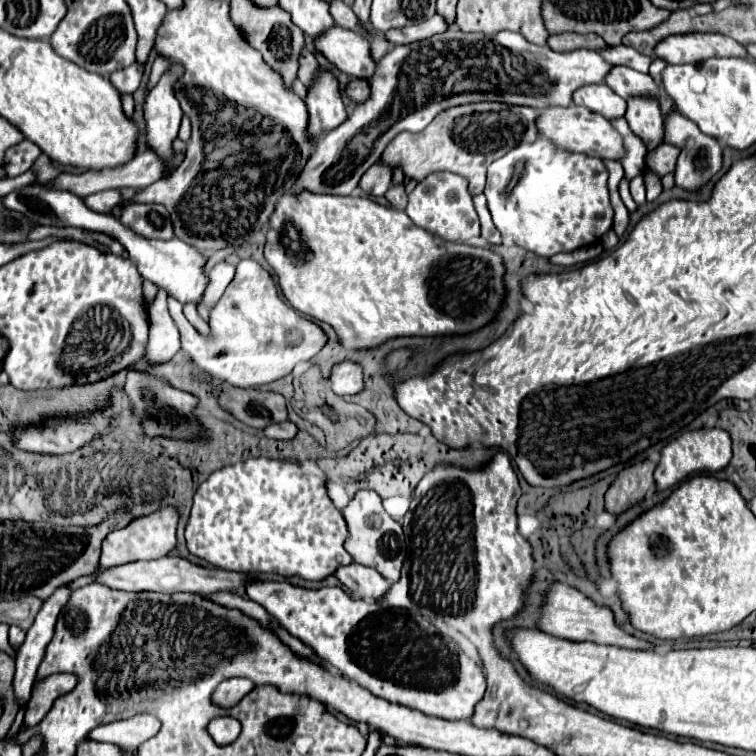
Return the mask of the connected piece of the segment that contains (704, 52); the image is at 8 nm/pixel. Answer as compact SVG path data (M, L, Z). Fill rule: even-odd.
M688 32L672 34L654 46L654 54L668 64L688 64L712 56L746 56L746 50L736 40L718 32Z

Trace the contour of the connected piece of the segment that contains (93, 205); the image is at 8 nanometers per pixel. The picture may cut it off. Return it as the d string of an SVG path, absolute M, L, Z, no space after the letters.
M104 190L104 192L96 192L96 194L90 194L86 198L82 198L84 204L94 210L94 212L110 212L112 210L112 204L120 204L122 198L118 194L118 190Z

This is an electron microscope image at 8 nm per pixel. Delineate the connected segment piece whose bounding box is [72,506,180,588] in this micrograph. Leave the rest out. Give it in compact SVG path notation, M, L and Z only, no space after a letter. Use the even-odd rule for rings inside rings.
M160 506L158 510L150 512L148 516L140 516L140 518L134 519L126 528L114 530L112 534L106 536L102 543L99 566L96 572L92 572L90 576L78 578L72 584L72 588L78 588L78 586L85 586L94 582L96 576L105 569L129 562L138 562L138 560L154 560L154 558L166 556L168 552L172 552L176 548L176 528L178 528L178 520L180 520L178 508L174 508L174 506ZM128 530L130 530L130 536L128 536ZM112 546L118 549L112 550Z

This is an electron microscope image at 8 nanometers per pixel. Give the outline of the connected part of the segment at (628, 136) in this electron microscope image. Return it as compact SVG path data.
M614 118L610 122L622 134L622 140L624 140L624 158L620 160L620 164L624 168L624 176L628 180L632 180L638 174L642 174L642 170L644 170L644 156L648 152L648 144L640 136L632 134L626 118Z

